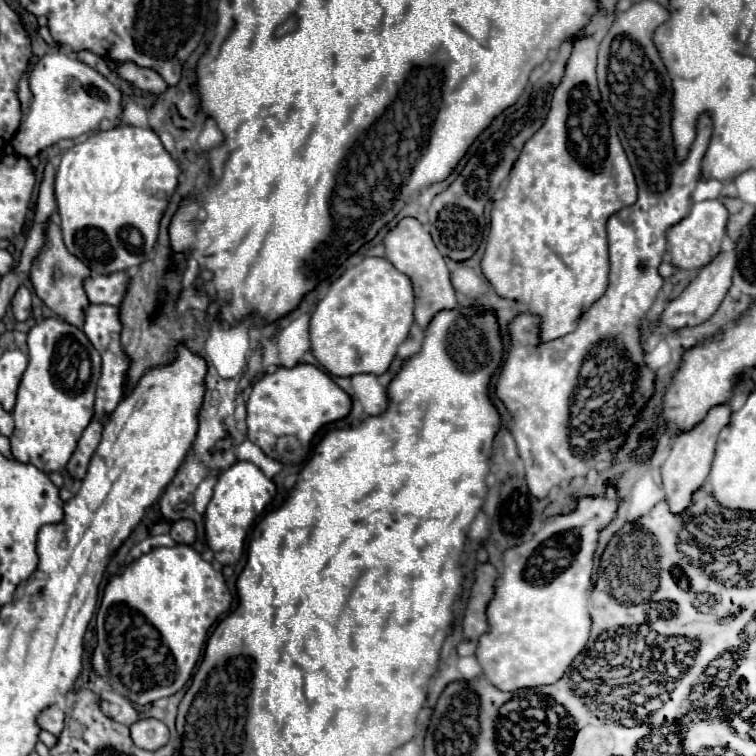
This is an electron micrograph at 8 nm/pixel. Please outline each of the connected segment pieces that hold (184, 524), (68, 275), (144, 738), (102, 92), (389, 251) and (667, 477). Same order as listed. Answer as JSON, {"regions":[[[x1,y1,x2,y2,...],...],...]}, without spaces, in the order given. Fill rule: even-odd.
{"regions":[[[175,520,169,534,177,544,191,544,195,540,195,524,191,520]],[[49,218,47,220,47,230,45,230,45,244,39,250,39,254,37,254,37,258,33,260,33,266,31,266,31,282,33,282,33,288,35,288,37,296,59,318,63,318,69,324,75,324,77,328,81,328,83,322,85,322,85,308,89,306,87,294,83,290,83,282,89,276,91,276,91,270,81,260,75,260,75,256,71,256,71,252,67,252,57,222,53,218]],[[141,718,131,726,131,738,143,750,157,750,167,744,169,728,157,718]],[[63,52,45,54,33,68,29,86,33,92,33,104,29,112,25,114,25,120,21,122,17,134,11,140,15,154,27,156,27,158,39,154,47,146,57,144,59,140,73,140,81,134,87,134,95,130,103,120,113,122,123,116,121,90,113,82,109,82,105,76,101,76,97,70,93,70,91,66,75,58,69,58],[67,76,75,76,77,86,79,86,77,94,69,94,65,90,63,82]],[[403,218,397,222,397,226,393,226,385,238,383,238,383,246,385,246,385,258,403,274,409,276,409,280,413,282,413,290,415,290,415,322,425,328,431,318,439,312,439,310,447,310,447,308,455,308,457,306,457,298,455,298,455,290,451,286,449,280,449,268,445,264,443,254,435,248,431,234,423,228,423,224,417,218]],[[729,402,727,404,717,404,707,412,707,416,701,422,697,422,693,428,683,430,675,436,675,440,671,444,671,450,669,450,669,456,667,456,667,460,661,468,665,500,669,502,671,512,675,512,675,514,683,512,691,504,693,492,699,486,703,486,703,482,707,480,711,460,713,460,713,452,715,452,715,444,717,444,717,436,719,436,721,428,729,424,729,418,731,418]]]}

